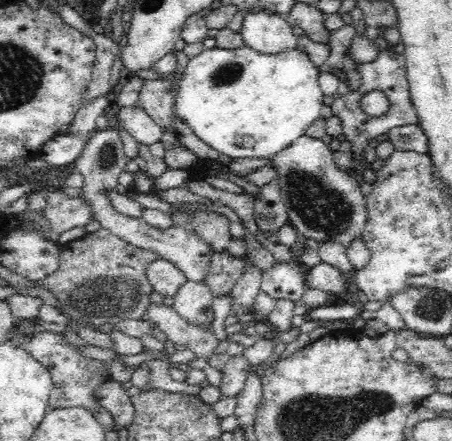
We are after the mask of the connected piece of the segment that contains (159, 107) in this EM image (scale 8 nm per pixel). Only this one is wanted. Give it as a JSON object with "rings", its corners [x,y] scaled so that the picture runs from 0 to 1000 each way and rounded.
{"rings":[[[319,179],[310,200],[310,218],[301,238],[314,243],[352,288],[381,297],[389,304],[381,283],[381,243],[385,240],[383,186],[376,181]]]}

